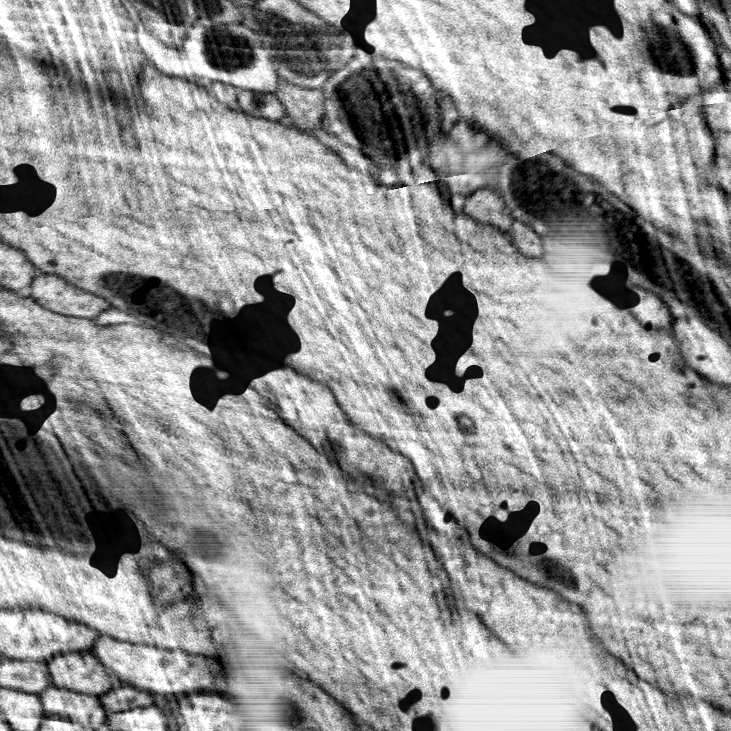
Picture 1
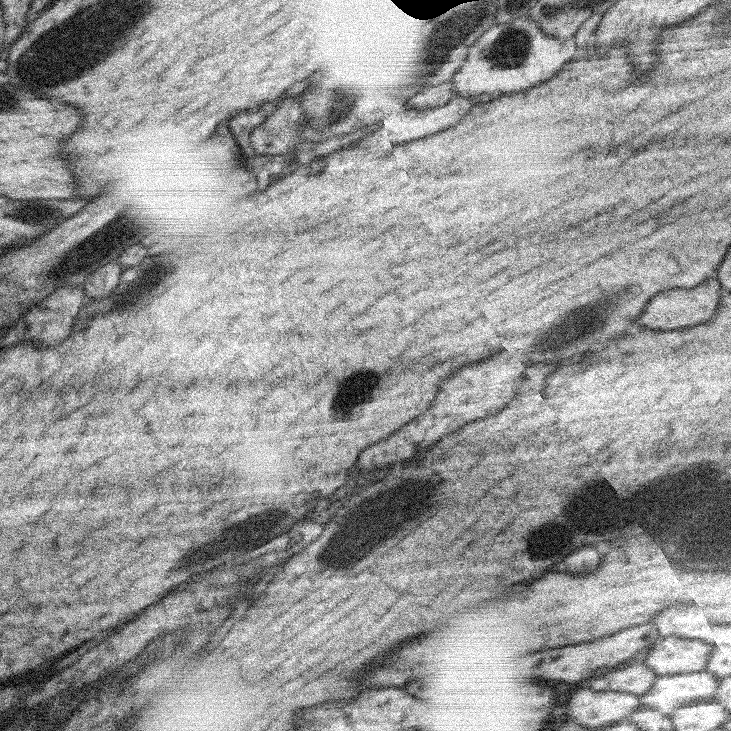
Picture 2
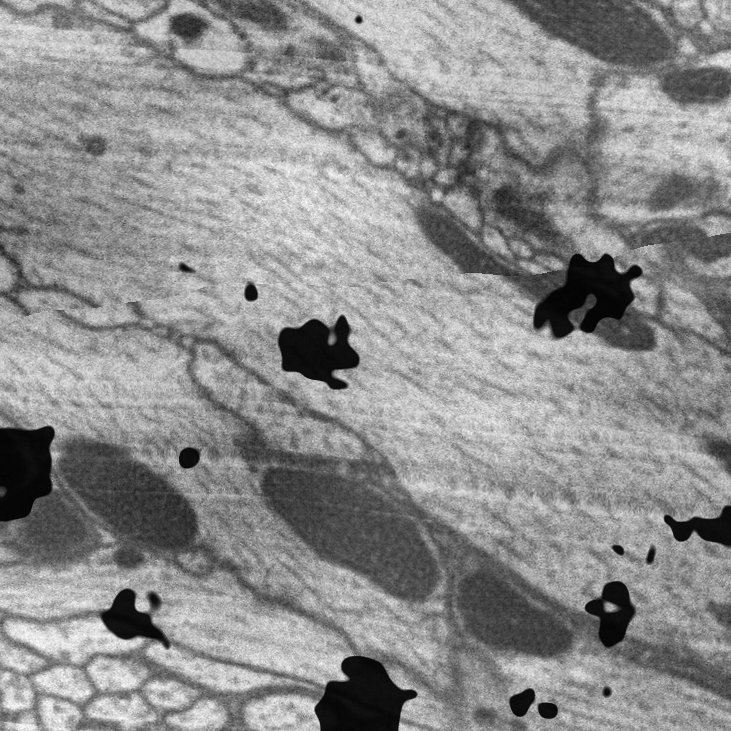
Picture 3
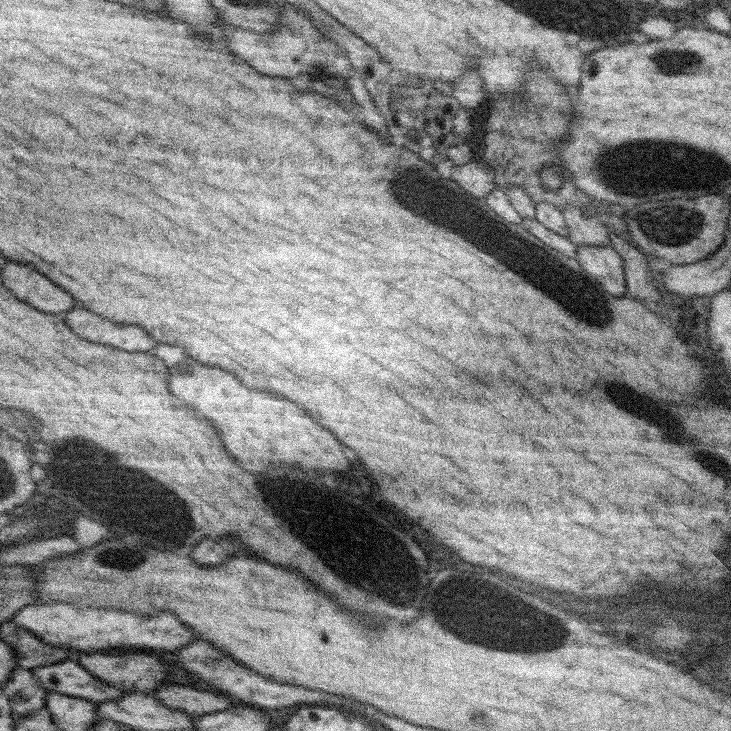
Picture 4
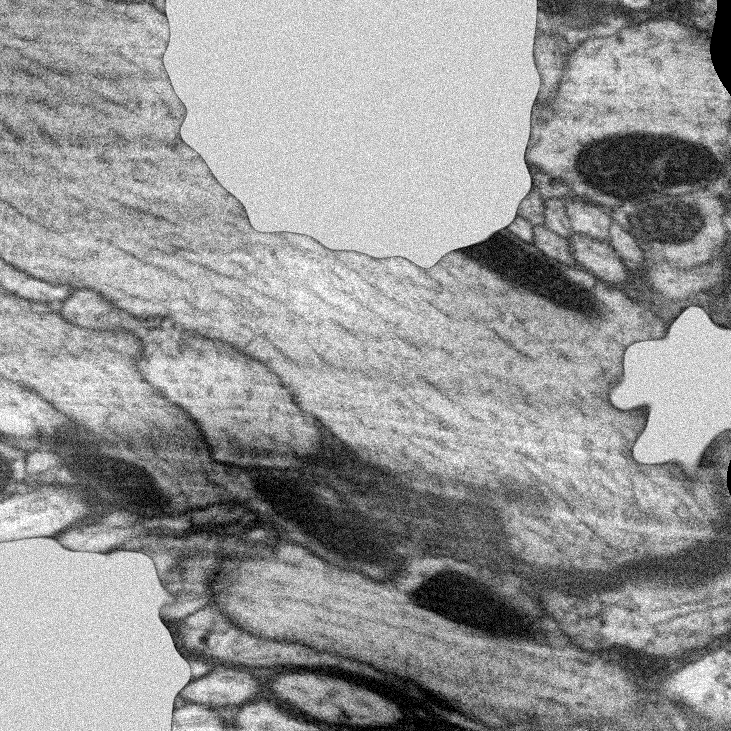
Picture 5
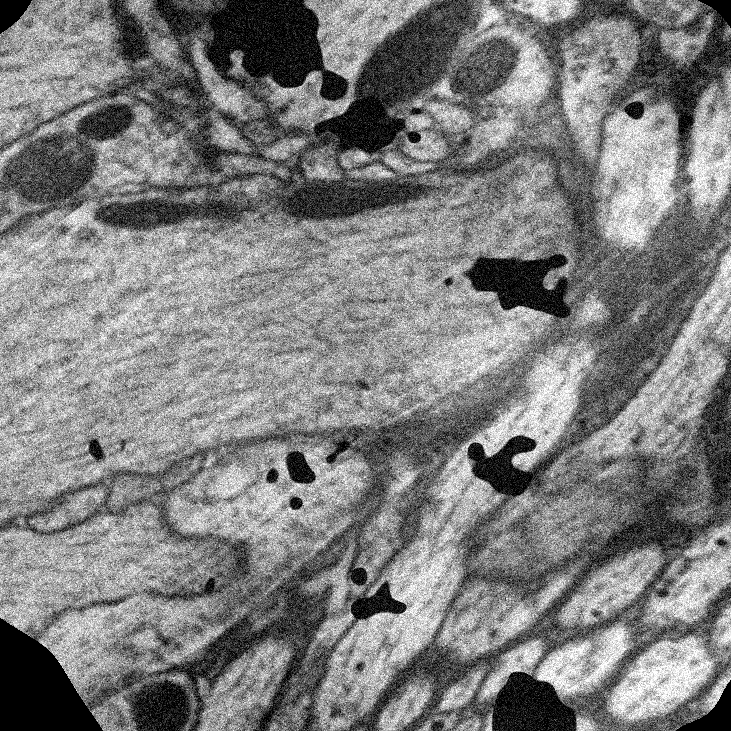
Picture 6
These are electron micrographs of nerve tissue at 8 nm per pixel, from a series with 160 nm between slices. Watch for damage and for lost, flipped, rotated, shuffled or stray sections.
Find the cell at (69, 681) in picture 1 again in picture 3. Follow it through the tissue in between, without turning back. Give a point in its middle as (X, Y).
(110, 675)

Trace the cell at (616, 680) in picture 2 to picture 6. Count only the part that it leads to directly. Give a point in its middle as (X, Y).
(460, 694)

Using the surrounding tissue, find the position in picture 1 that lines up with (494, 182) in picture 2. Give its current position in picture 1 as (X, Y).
(219, 168)

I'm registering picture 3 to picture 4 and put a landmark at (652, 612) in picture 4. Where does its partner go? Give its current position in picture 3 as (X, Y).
(656, 619)

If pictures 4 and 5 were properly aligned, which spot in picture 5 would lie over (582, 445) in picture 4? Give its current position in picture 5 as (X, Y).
(597, 459)

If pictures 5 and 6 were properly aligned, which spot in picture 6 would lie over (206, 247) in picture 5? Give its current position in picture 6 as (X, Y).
(176, 389)

